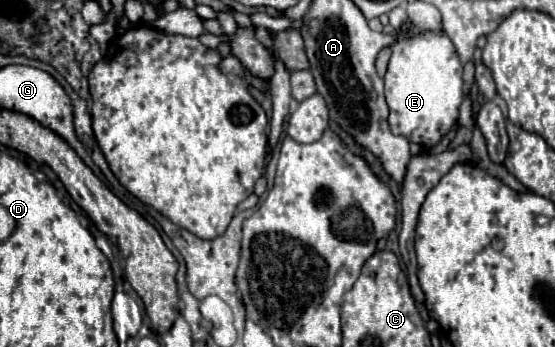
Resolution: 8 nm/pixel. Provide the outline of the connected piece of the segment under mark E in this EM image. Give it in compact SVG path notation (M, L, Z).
M444 29L398 39L392 45L392 57L384 75L384 95L390 109L388 125L392 133L424 149L438 145L458 121L458 109L464 99L462 85L462 63Z

